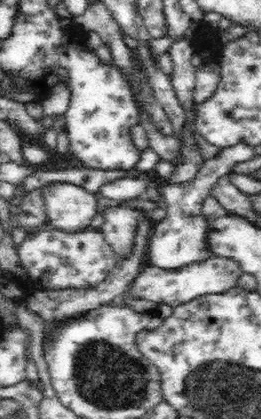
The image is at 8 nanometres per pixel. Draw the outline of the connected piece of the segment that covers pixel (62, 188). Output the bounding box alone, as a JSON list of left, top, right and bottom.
[41,181,96,233]

